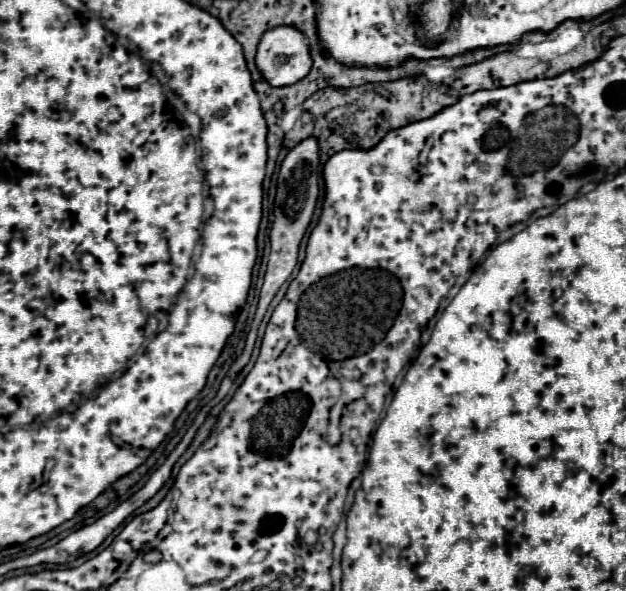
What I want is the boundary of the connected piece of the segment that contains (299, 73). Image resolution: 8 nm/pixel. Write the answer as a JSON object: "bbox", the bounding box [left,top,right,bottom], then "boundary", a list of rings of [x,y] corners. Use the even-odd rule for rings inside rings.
{"bbox":[255,25,313,87],"boundary":[[[281,25],[281,27],[269,29],[259,43],[255,61],[257,61],[257,67],[263,73],[263,77],[275,87],[285,87],[285,85],[297,83],[313,67],[313,59],[311,59],[311,53],[309,53],[309,43],[305,41],[305,35],[293,25]]]}

